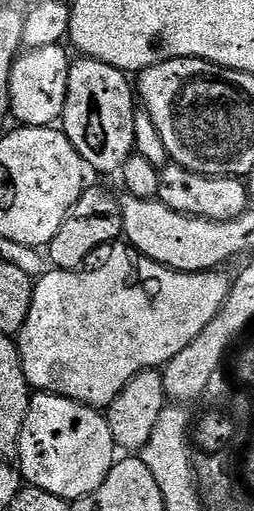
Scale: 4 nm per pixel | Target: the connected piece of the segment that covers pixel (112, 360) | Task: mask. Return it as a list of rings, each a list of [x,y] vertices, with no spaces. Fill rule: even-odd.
[[[130,251],[128,255],[129,264],[105,264],[102,268],[95,269],[94,272],[49,270],[34,283],[31,310],[27,314],[25,324],[19,333],[21,369],[30,389],[37,392],[50,392],[63,398],[71,398],[75,402],[86,404],[88,408],[108,409],[109,404],[115,402],[115,398],[119,398],[123,386],[127,386],[127,382],[131,382],[131,378],[135,378],[135,374],[164,369],[165,364],[171,362],[171,358],[175,358],[175,354],[179,354],[179,350],[187,350],[187,346],[191,346],[191,342],[195,342],[195,338],[199,338],[199,334],[203,334],[203,330],[217,316],[227,298],[231,280],[230,277],[224,276],[224,271],[177,272],[174,268],[168,268],[151,258],[142,256],[140,252]]]

